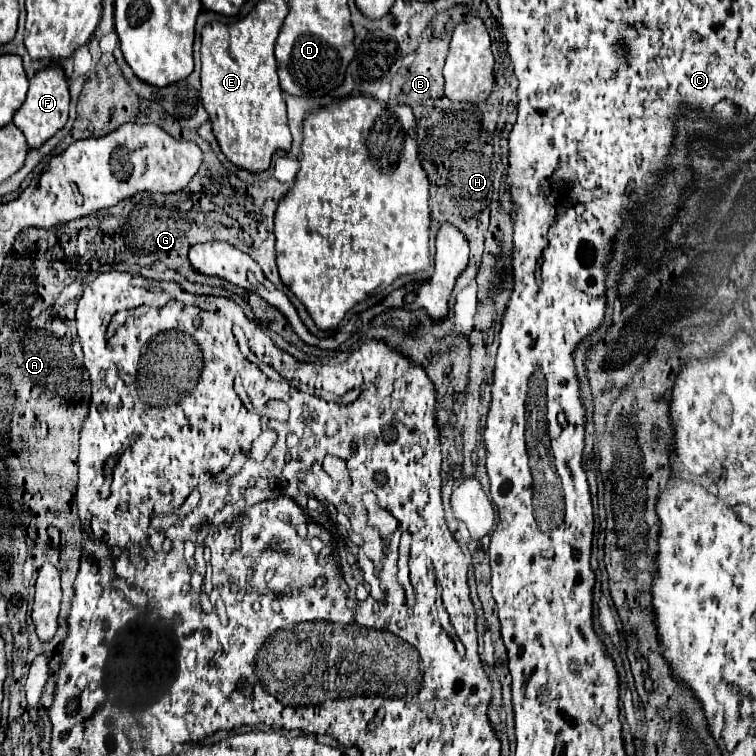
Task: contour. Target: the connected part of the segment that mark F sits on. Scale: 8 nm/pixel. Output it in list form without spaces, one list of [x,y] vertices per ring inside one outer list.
[[[43,68],[29,80],[29,92],[23,106],[15,112],[13,124],[23,132],[27,138],[29,148],[39,148],[45,144],[57,130],[61,130],[67,122],[69,114],[69,84],[61,68]]]

